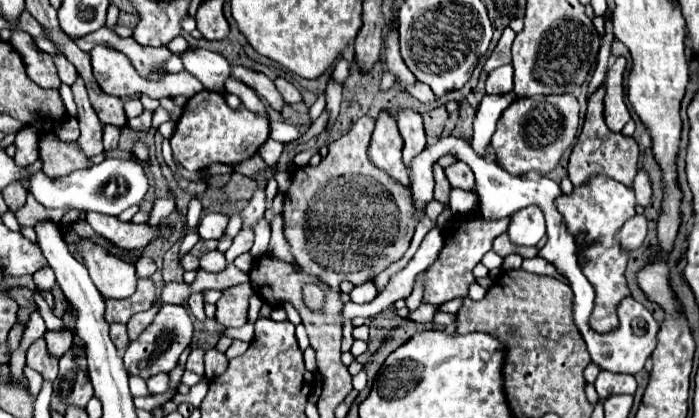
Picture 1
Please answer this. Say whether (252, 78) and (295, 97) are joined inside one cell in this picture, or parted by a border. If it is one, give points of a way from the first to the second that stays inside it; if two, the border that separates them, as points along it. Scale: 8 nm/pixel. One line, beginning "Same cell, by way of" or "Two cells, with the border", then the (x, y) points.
Two cells, with the border (274, 82), (274, 85), (276, 86), (276, 89), (280, 92), (281, 98), (285, 101), (285, 104)

